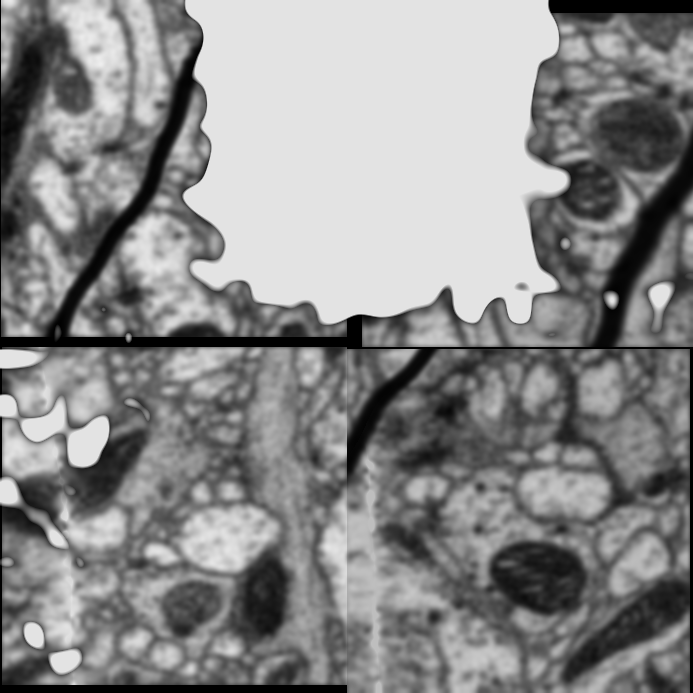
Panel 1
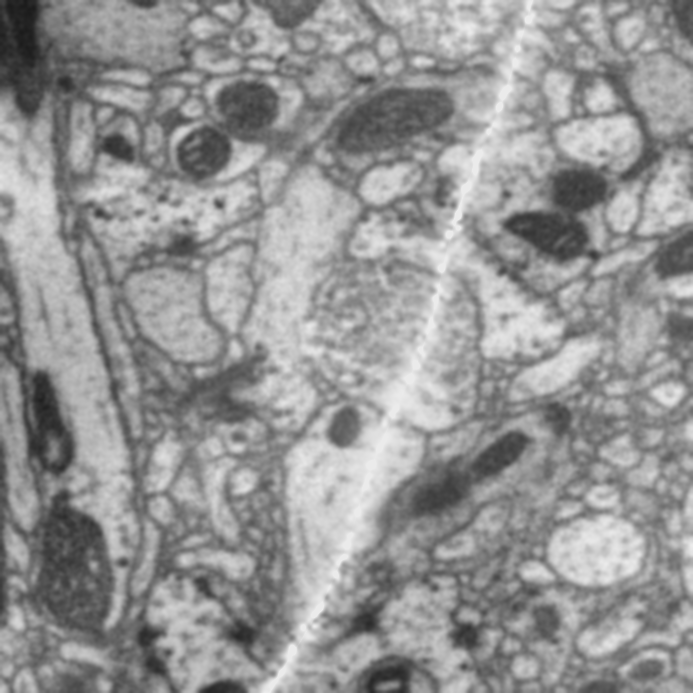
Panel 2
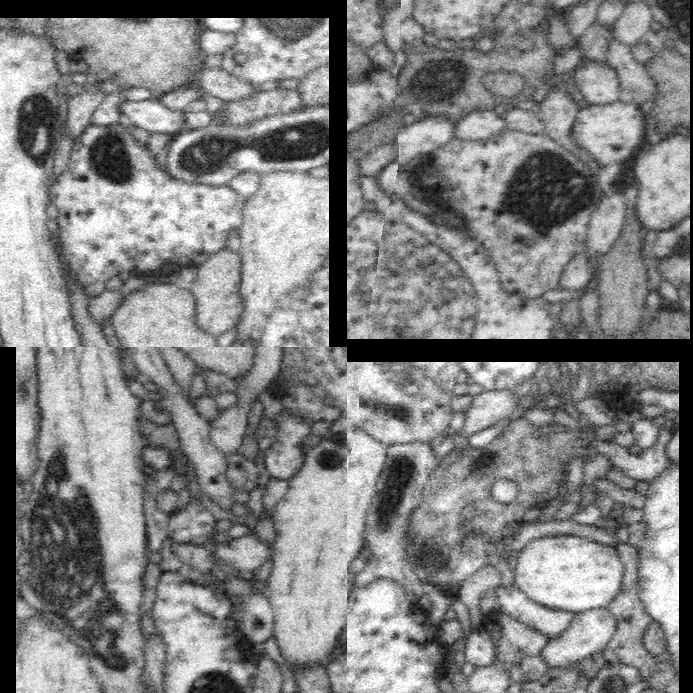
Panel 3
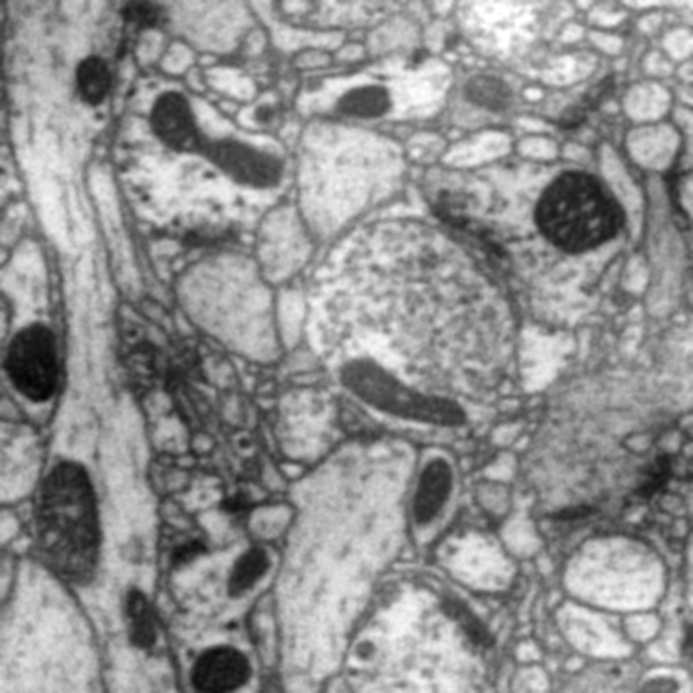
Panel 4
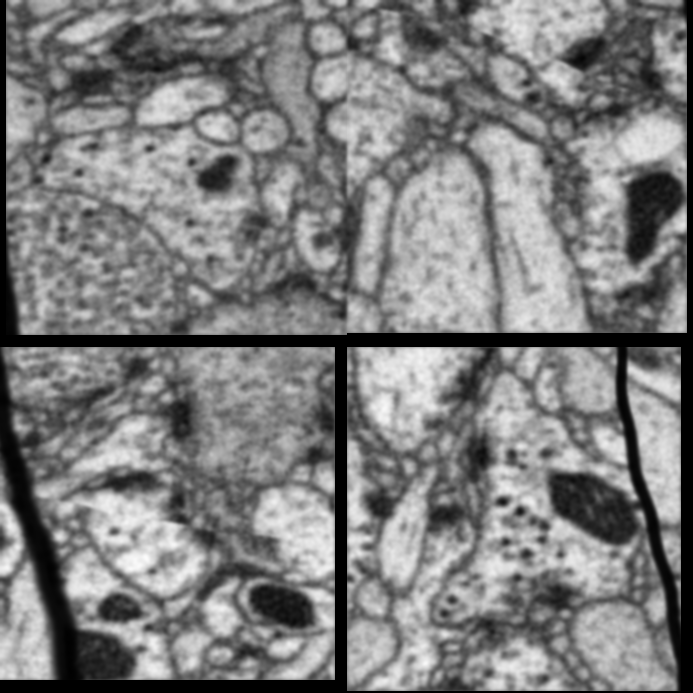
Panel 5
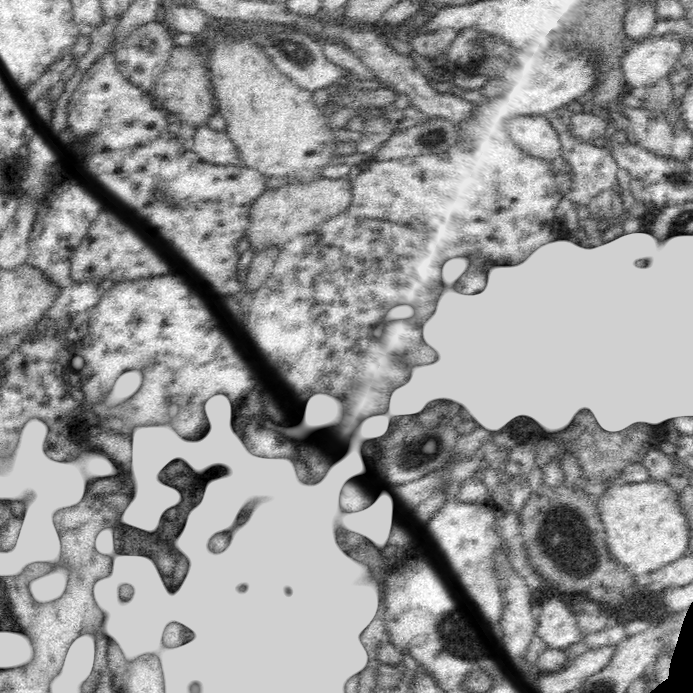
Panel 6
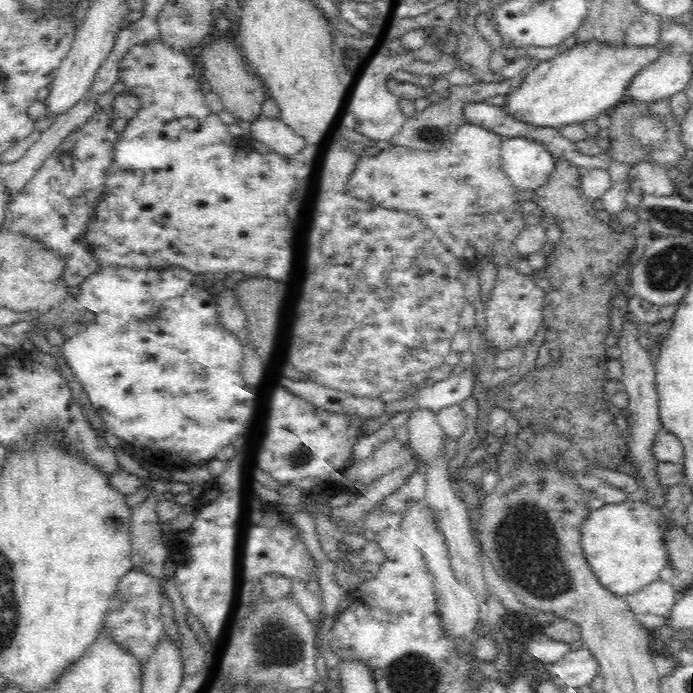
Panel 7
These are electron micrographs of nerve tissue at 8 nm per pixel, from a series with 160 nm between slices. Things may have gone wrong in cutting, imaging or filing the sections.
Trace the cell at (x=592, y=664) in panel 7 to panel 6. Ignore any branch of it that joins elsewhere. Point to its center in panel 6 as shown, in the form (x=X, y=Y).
(x=582, y=667)

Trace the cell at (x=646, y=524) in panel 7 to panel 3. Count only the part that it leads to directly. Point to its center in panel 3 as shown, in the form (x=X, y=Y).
(x=571, y=574)

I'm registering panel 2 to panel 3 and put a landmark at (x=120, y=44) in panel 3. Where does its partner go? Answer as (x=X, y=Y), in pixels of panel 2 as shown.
(x=127, y=30)

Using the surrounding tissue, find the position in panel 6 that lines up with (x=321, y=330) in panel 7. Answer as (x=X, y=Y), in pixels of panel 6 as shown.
(x=337, y=361)

